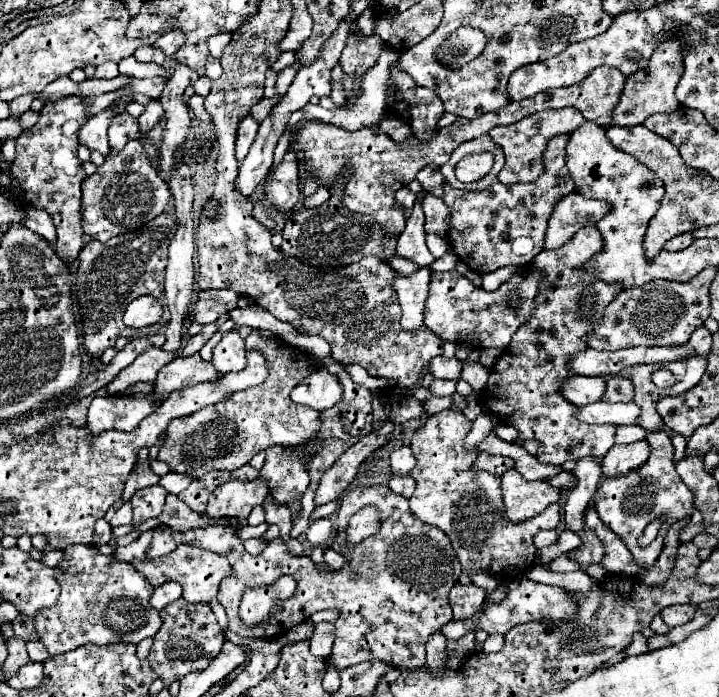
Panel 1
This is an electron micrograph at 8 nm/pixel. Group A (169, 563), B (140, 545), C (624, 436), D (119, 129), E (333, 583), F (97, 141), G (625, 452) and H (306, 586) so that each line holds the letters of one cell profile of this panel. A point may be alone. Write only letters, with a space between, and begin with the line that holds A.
A
B
C
D
E H
F
G

